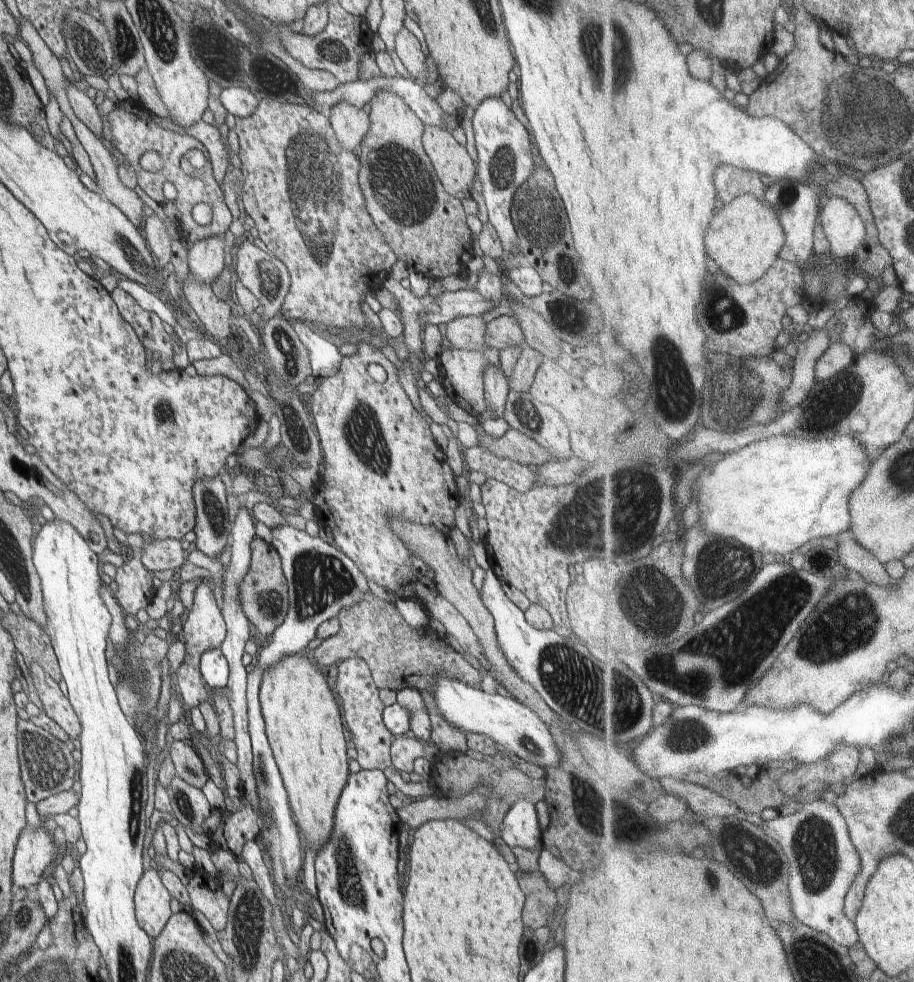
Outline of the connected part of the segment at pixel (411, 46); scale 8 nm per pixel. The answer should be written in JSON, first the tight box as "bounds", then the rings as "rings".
{"bounds":[396,27,426,84],"rings":[[[403,27],[396,34],[396,54],[400,57],[404,67],[412,75],[414,81],[419,84],[426,84],[426,65],[425,55],[423,54],[419,41],[409,32],[407,28]]]}

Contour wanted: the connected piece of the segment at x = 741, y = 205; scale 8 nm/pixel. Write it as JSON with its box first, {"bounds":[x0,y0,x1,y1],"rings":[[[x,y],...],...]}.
{"bounds":[708,194,787,285],"rings":[[[744,194],[735,202],[726,204],[716,216],[712,232],[708,236],[710,252],[722,266],[721,270],[742,285],[750,285],[764,278],[776,265],[787,243],[787,231],[781,222],[779,211],[754,194]]]}

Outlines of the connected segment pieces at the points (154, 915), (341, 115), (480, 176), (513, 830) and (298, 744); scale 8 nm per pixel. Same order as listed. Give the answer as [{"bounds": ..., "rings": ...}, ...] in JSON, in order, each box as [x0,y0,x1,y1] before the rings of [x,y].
[{"bounds":[133,867,172,939],"rings":[[[154,867],[143,872],[133,899],[138,925],[154,939],[160,935],[172,915],[172,896],[164,887],[157,871],[157,867]]]},{"bounds":[329,103,370,153],"rings":[[[341,103],[331,109],[329,124],[340,146],[356,153],[360,151],[362,140],[368,133],[370,118],[363,108]]]},{"bounds":[472,97,535,254],"rings":[[[500,97],[485,99],[475,109],[472,119],[476,151],[478,151],[475,176],[481,185],[481,196],[487,209],[487,221],[496,229],[504,253],[516,254],[518,246],[514,244],[514,240],[518,236],[512,226],[511,203],[516,189],[520,188],[525,181],[530,182],[530,176],[533,175],[535,166],[528,130],[518,121],[518,118]]]},{"bounds":[499,798,542,850],"rings":[[[520,798],[505,815],[499,839],[509,847],[533,850],[542,848],[542,834],[535,805]]]},{"bounds":[259,651,349,851],"rings":[[[304,651],[284,658],[264,673],[259,689],[259,702],[265,721],[265,734],[287,793],[292,819],[299,834],[306,839],[308,848],[318,851],[332,836],[336,806],[348,783],[349,743],[338,706],[327,684],[326,670],[316,665],[317,662],[314,666],[309,659],[310,655]]]}]

